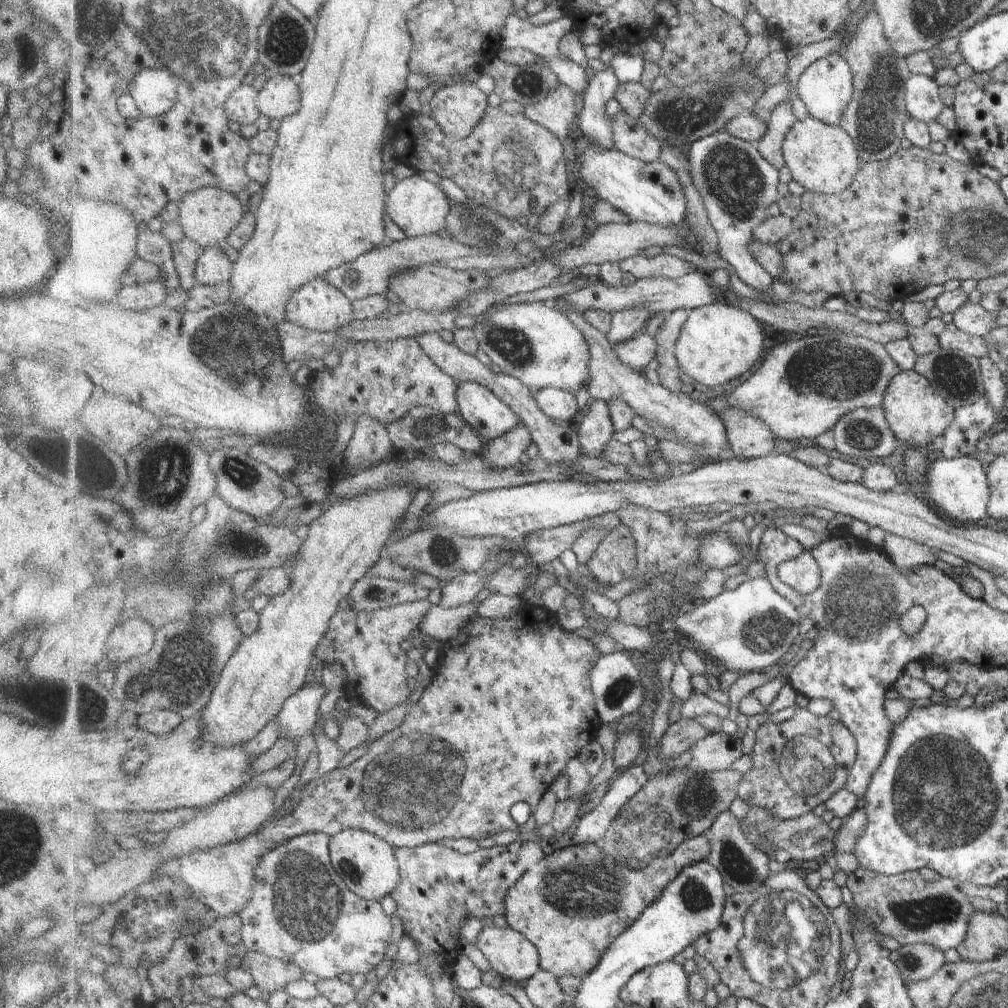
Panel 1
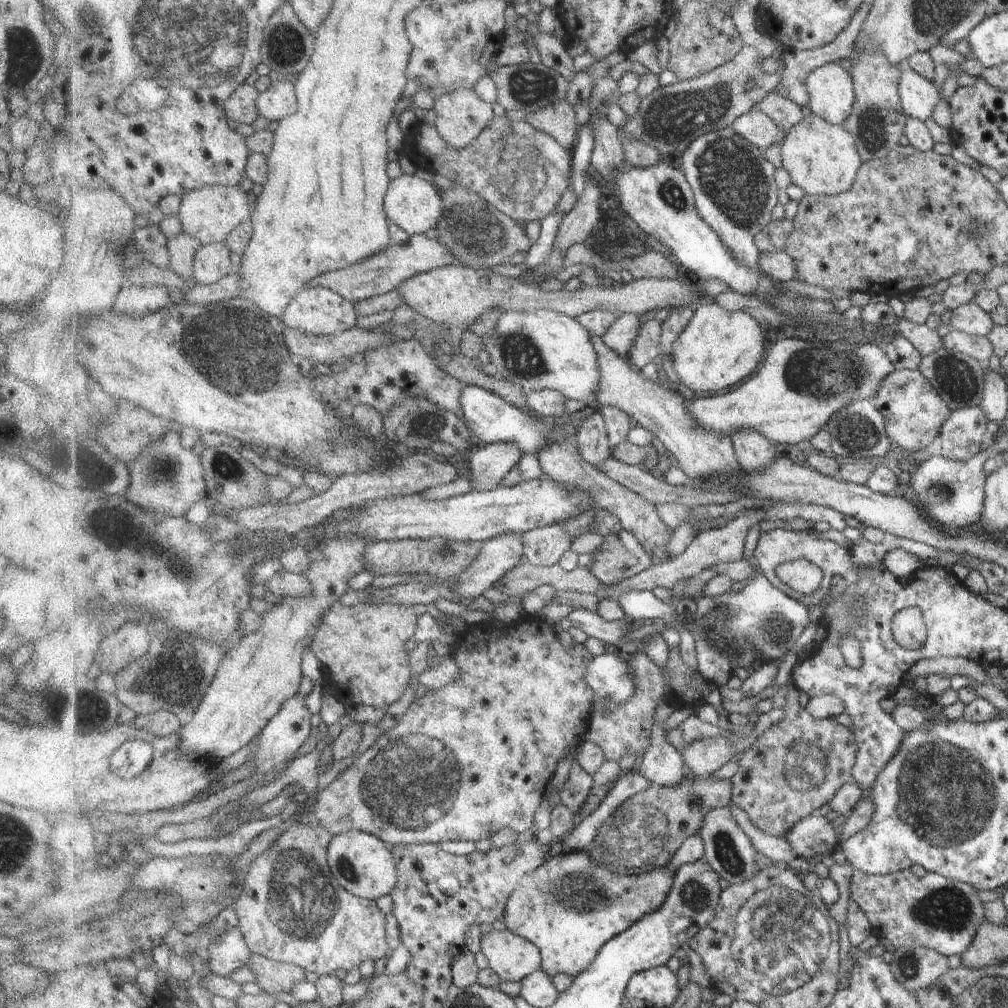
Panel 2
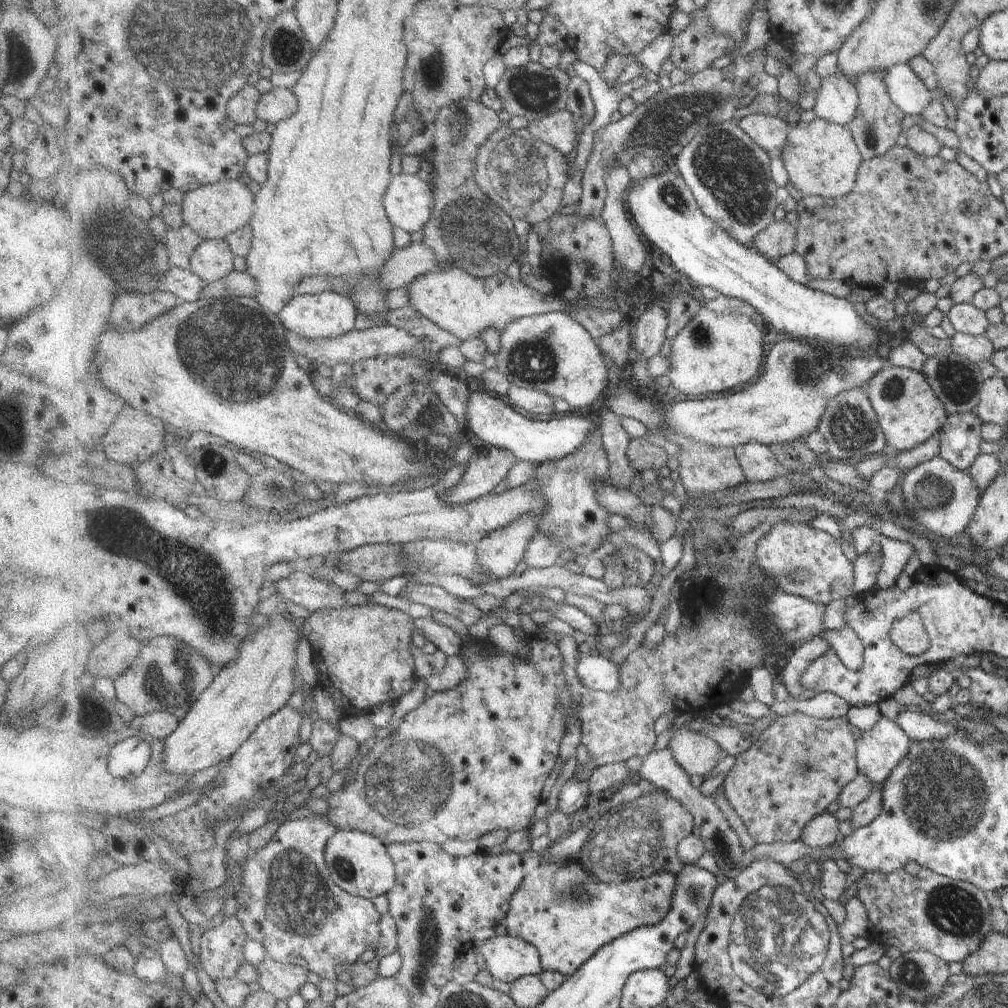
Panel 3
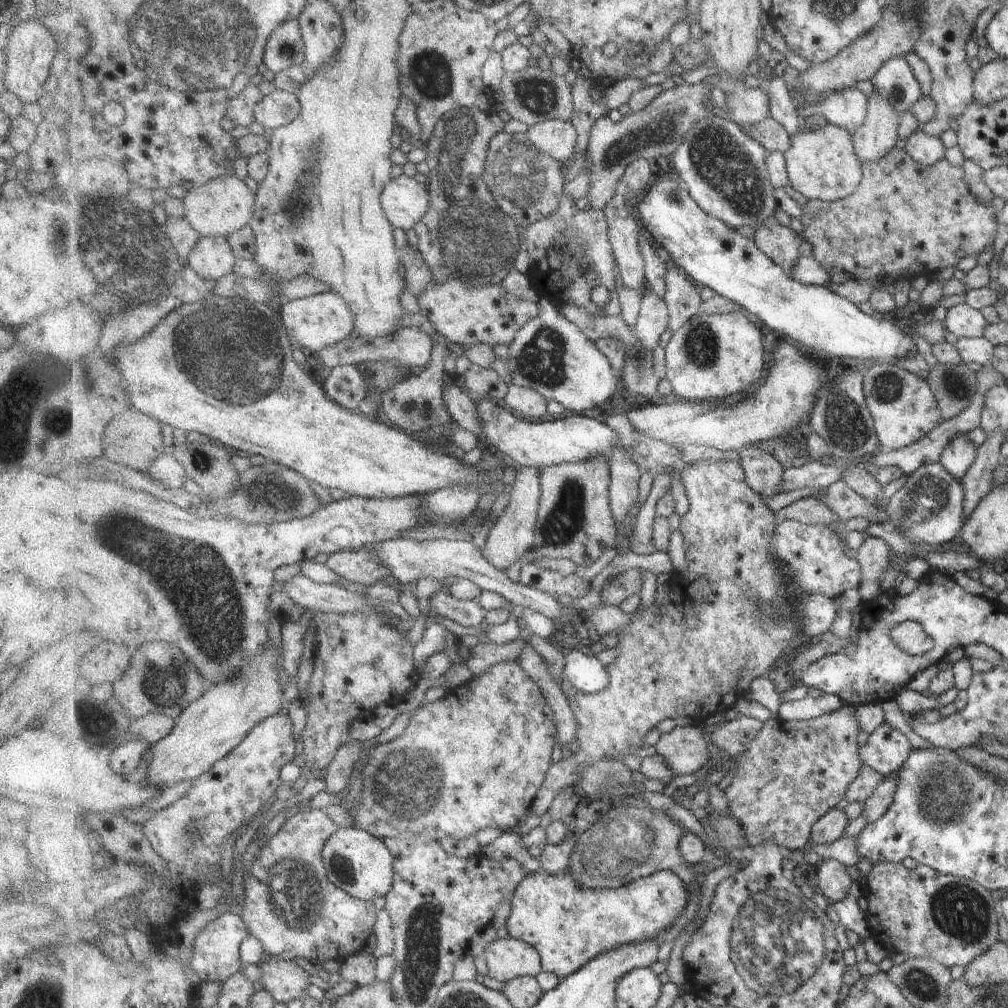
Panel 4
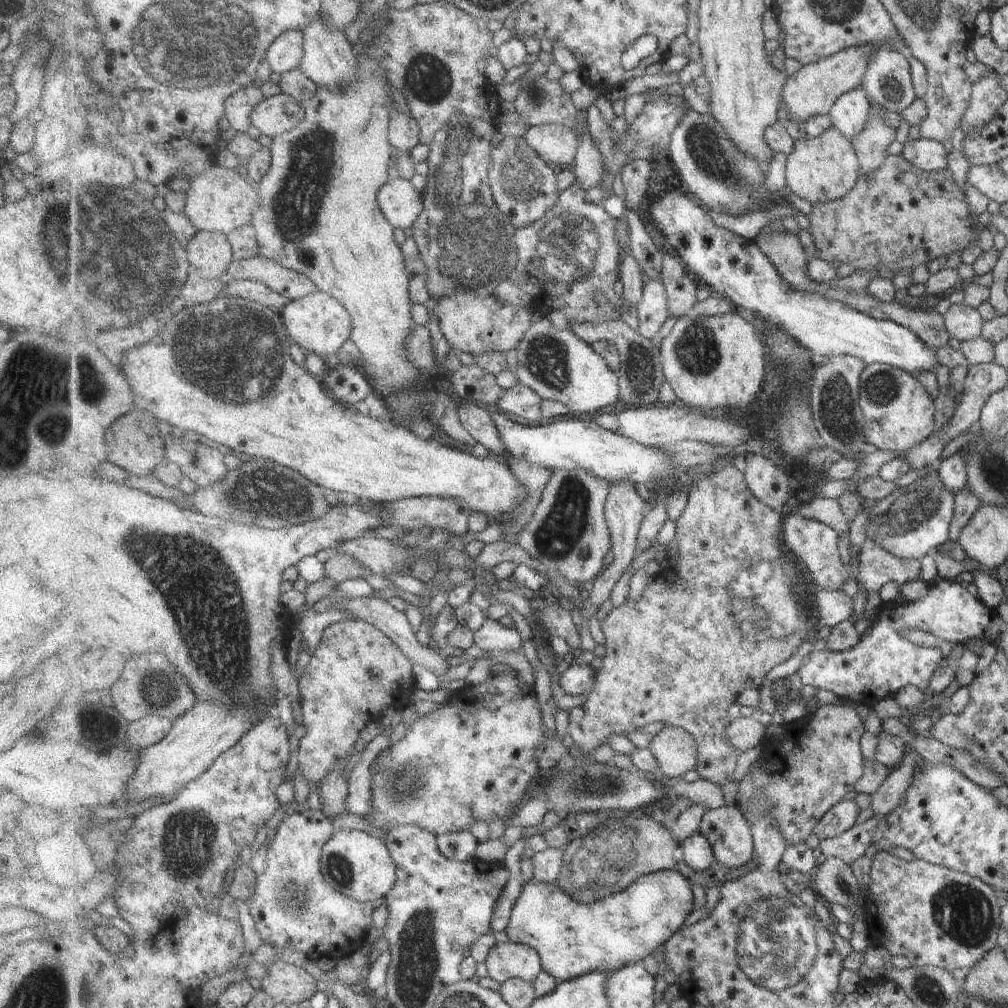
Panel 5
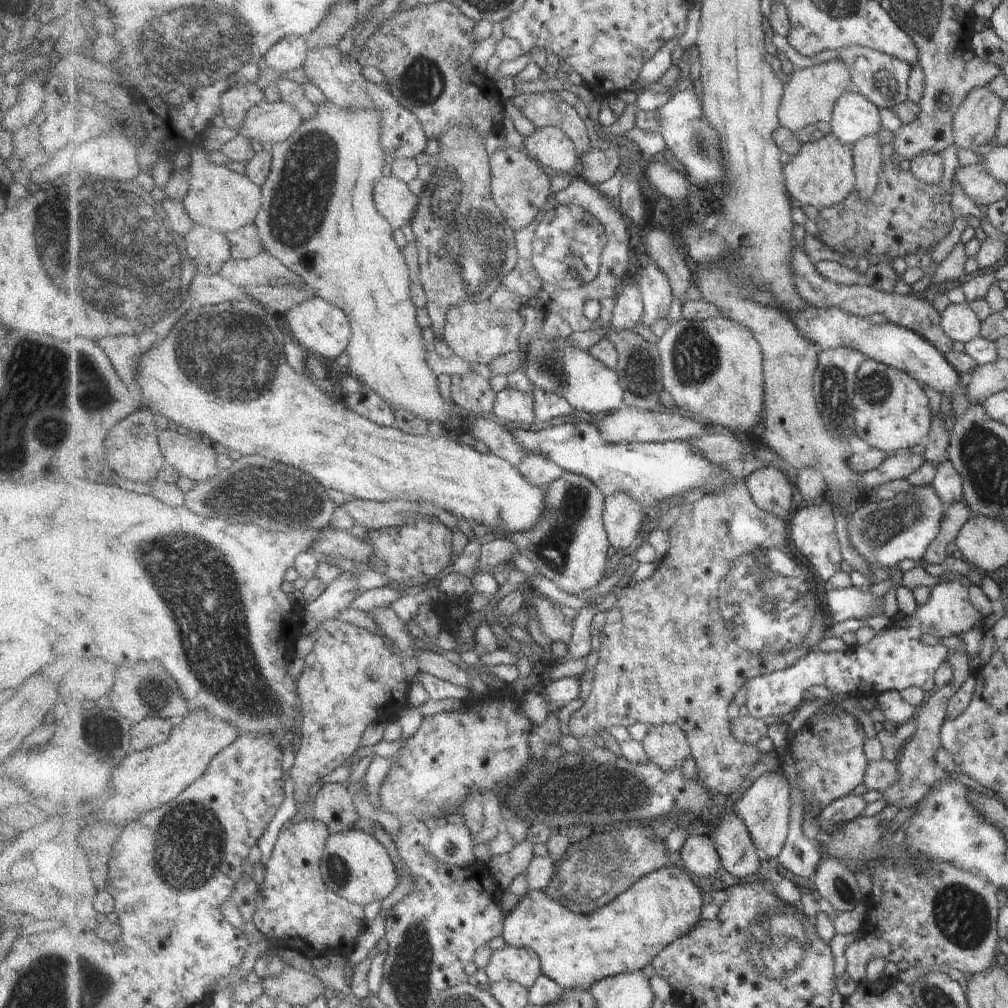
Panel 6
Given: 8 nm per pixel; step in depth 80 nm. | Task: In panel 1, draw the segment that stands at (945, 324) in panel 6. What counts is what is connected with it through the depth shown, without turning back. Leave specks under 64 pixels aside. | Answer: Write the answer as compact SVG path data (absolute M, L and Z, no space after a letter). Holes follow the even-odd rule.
M969 300L953 312L953 323L958 330L981 339L996 326L994 315Z

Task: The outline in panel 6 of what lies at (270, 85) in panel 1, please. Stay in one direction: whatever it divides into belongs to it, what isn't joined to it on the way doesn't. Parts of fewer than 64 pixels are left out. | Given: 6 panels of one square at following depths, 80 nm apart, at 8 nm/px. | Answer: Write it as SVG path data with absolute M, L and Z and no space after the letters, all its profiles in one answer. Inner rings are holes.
M284 99L253 108L240 133L249 141L277 143L292 138L305 123L298 108Z

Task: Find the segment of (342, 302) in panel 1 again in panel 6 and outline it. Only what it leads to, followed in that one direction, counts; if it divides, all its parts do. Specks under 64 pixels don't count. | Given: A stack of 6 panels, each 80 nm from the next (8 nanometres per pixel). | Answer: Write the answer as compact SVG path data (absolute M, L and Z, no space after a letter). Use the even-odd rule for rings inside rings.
M314 294L311 299L288 311L285 316L289 320L292 338L308 352L321 356L329 364L334 366L344 352L348 352L353 335L351 317L331 301Z

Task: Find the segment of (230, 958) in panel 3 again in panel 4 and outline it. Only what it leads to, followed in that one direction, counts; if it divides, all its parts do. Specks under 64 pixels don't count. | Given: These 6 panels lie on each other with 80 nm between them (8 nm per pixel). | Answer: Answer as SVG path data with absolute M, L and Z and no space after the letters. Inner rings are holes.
M237 911L223 912L220 917L210 922L196 938L192 969L200 975L203 983L214 981L222 983L242 971L245 962L240 960L242 944L250 938L251 932L246 921Z

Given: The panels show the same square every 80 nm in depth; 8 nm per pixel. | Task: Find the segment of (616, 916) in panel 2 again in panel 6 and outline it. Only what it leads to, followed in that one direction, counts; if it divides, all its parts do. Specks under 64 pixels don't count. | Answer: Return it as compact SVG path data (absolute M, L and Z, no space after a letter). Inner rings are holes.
M670 864L640 879L614 902L591 913L574 912L557 901L546 889L528 891L506 918L503 936L507 944L539 952L545 974L559 982L564 989L593 988L594 984L608 977L642 971L648 964L652 965L667 946L698 927L702 908L702 891L694 884L689 872L685 872L683 866L680 868Z

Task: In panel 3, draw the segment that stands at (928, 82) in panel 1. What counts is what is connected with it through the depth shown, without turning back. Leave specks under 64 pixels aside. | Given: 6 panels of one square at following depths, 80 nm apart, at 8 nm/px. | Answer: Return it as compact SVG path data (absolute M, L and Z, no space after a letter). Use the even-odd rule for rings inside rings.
M908 63L885 70L884 78L892 100L908 114L922 114L934 98Z

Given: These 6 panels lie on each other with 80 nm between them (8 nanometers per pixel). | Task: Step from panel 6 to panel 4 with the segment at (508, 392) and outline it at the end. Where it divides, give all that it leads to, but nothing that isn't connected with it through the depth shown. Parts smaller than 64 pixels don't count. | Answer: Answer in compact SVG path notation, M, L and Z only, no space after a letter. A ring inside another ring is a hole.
M512 385L504 404L511 410L532 418L542 418L549 412L549 398L536 389Z

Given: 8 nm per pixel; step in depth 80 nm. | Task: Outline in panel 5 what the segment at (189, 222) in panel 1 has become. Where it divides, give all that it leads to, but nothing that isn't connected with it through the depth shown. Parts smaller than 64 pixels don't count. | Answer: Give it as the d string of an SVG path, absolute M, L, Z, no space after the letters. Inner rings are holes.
M215 162L210 171L195 177L191 182L185 205L187 207L184 212L199 231L229 235L239 228L253 224L256 211L261 205L261 193L258 185L247 174Z

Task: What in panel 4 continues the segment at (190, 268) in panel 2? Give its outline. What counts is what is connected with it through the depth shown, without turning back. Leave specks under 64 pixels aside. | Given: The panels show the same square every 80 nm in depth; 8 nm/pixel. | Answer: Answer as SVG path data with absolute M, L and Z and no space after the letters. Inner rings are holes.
M186 217L183 219L170 218L166 227L175 244L180 262L187 267L190 266L189 256L194 252L203 235L193 227Z

